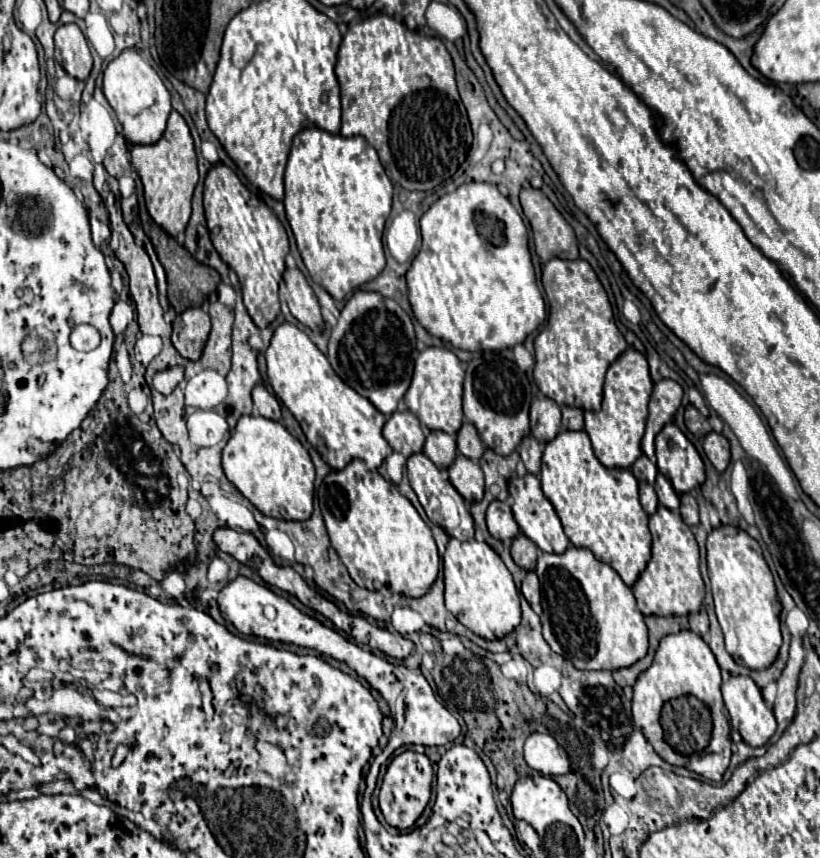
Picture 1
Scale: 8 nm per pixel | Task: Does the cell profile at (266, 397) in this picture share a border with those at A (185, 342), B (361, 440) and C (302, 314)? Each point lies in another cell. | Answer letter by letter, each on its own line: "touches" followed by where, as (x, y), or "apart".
A: apart
B: touches (277, 398)
C: apart

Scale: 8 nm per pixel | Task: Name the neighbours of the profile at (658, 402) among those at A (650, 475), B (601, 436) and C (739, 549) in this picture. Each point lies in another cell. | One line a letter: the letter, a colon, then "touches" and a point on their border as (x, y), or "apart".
A: touches (648, 457)
B: touches (646, 419)
C: apart

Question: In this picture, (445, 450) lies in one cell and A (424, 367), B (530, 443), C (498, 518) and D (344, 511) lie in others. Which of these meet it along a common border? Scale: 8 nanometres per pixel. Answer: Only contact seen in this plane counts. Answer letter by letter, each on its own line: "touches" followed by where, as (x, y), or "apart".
A: touches (442, 431)
B: apart
C: apart
D: apart

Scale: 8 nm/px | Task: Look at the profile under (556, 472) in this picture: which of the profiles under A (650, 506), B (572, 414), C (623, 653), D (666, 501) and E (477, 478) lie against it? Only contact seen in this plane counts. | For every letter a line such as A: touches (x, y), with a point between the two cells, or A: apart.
A: touches (640, 502)
B: touches (571, 430)
C: touches (603, 562)
D: apart
E: apart

